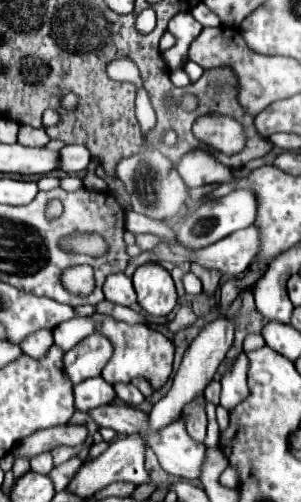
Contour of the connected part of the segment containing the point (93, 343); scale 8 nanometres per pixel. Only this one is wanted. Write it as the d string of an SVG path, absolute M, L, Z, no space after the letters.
M94 332L92 336L84 338L72 350L66 352L64 356L66 374L74 384L92 378L94 374L100 374L100 370L108 364L110 356L114 354L112 348L114 346L110 344L110 340L106 340L106 336Z

